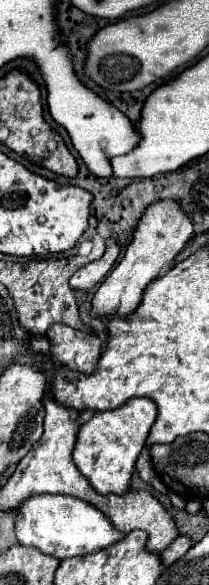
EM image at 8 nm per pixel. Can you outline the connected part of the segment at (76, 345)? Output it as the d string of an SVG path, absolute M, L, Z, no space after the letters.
M57 323L49 327L47 339L51 341L51 353L59 363L65 363L69 369L81 373L91 373L95 369L101 355L99 337Z

